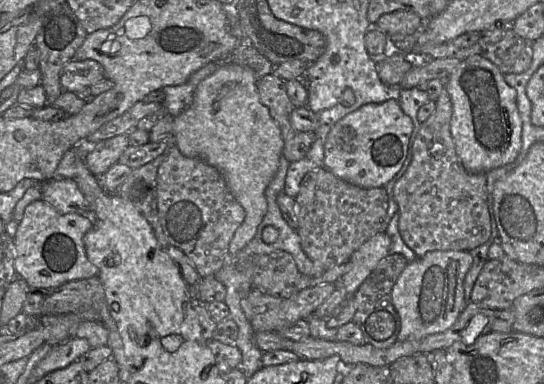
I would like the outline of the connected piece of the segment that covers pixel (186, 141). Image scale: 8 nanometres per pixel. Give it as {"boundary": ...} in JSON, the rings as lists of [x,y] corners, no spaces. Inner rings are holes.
{"boundary":[[[235,63],[221,66],[197,85],[191,105],[175,117],[173,124],[180,153],[199,158],[217,169],[232,196],[245,210],[245,219],[229,244],[231,255],[251,241],[267,212],[265,190],[277,172],[284,148],[279,126],[260,101],[257,79],[250,67]]]}

